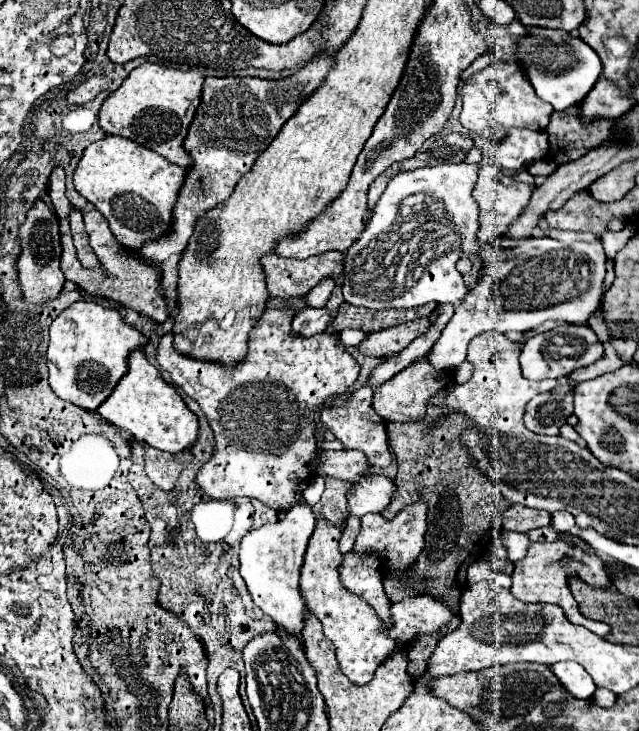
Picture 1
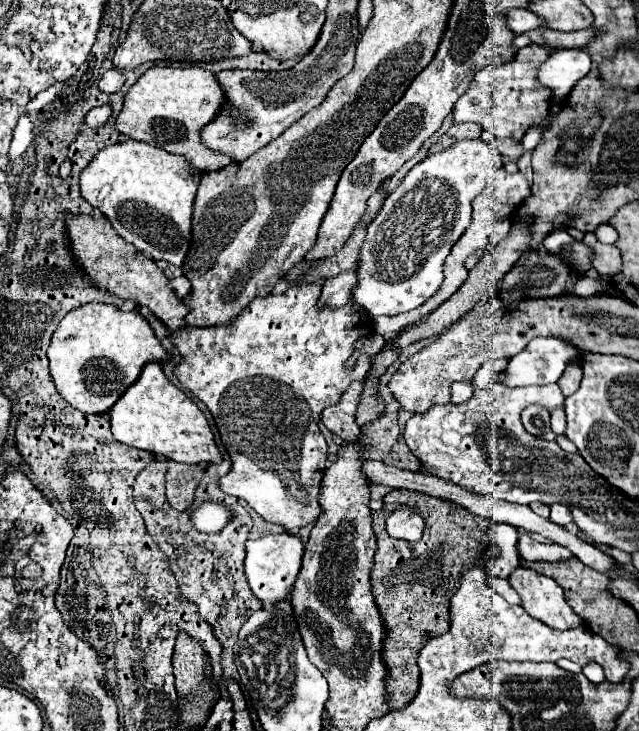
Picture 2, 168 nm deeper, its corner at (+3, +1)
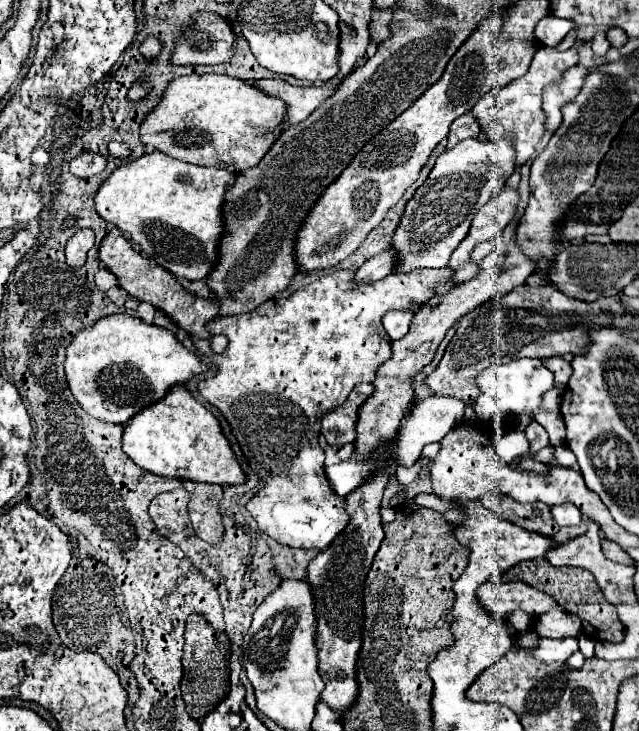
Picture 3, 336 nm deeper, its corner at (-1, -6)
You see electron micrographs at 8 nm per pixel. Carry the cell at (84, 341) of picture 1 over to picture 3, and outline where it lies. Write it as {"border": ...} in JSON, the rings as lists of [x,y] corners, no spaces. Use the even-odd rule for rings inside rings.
{"border":[[[123,312],[109,314],[97,320],[97,324],[91,324],[81,332],[77,332],[71,344],[67,346],[67,356],[65,356],[67,384],[79,406],[89,416],[111,424],[125,424],[125,420],[129,420],[133,412],[139,412],[141,408],[145,408],[145,404],[153,404],[153,400],[165,396],[165,392],[173,384],[183,384],[193,374],[201,374],[205,370],[207,366],[193,352],[187,352],[173,332],[155,324],[145,324],[143,320]]]}

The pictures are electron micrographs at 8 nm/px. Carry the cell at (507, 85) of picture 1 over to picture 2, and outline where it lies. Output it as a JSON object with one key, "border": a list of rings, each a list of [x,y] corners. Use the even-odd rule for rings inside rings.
{"border":[[[529,45],[517,51],[515,61],[505,63],[501,67],[485,67],[473,77],[467,93],[457,101],[453,109],[453,117],[459,123],[473,121],[479,123],[481,129],[493,133],[493,147],[511,161],[517,161],[523,155],[523,135],[529,125],[541,121],[547,115],[547,109],[553,101],[553,89],[541,85],[537,81],[537,69],[547,61],[549,49],[545,45]]]}

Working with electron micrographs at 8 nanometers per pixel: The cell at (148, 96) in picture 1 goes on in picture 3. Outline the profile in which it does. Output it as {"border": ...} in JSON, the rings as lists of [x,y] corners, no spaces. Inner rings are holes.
{"border":[[[191,74],[177,76],[169,80],[159,104],[145,116],[141,122],[141,142],[151,146],[171,158],[179,158],[189,164],[199,164],[207,168],[231,168],[231,172],[243,172],[259,164],[259,160],[267,154],[273,142],[279,136],[279,124],[285,118],[285,104],[281,100],[259,92],[243,80],[225,76],[225,74]]]}

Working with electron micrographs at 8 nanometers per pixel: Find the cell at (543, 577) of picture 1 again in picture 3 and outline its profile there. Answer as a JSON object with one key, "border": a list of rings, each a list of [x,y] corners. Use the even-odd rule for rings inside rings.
{"border":[[[555,606],[547,614],[537,616],[535,632],[547,638],[569,638],[581,634],[581,618]]]}

